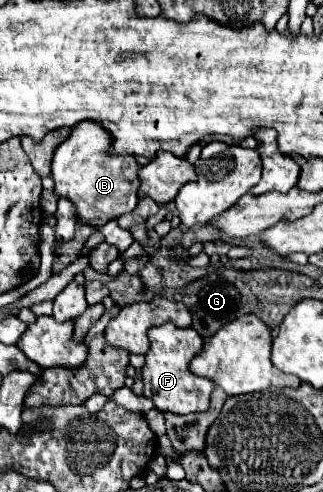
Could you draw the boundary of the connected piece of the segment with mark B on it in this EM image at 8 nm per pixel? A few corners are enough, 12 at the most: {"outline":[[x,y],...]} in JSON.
{"outline":[[77,124],[53,156],[53,194],[99,228],[139,202],[135,157]]}

